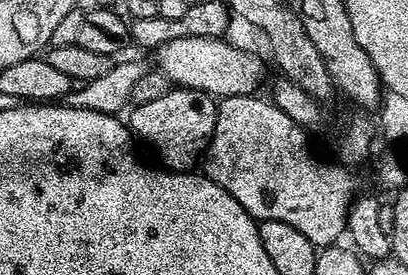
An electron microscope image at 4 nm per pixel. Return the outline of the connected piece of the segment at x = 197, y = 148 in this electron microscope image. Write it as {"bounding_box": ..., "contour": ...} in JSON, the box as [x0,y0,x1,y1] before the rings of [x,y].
{"bounding_box":[127,87,217,171],"contour":[[[171,87],[167,95],[159,95],[152,103],[133,105],[128,110],[127,124],[138,142],[146,141],[161,152],[160,164],[174,171],[189,171],[198,164],[198,155],[204,154],[215,131],[217,101],[202,89]]]}

